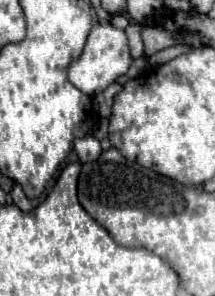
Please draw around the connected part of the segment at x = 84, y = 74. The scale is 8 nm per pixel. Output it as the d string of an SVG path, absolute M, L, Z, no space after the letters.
M96 24L86 40L82 54L68 64L68 80L84 94L96 96L106 86L110 86L118 76L126 74L132 64L132 56L128 52L128 40L124 30L114 28L112 24Z

